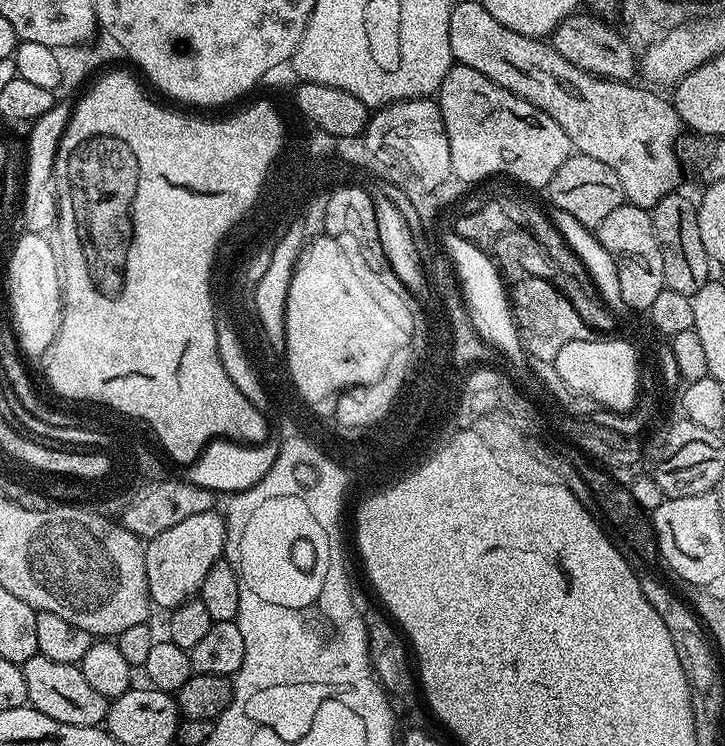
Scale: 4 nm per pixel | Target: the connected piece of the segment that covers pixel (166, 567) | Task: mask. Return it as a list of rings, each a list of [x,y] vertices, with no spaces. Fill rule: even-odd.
[[[213,510],[206,514],[194,514],[183,522],[162,530],[153,540],[147,541],[146,582],[148,593],[157,609],[171,610],[193,599],[199,593],[210,566],[214,566],[225,555],[224,543],[228,540],[228,525],[223,515]]]

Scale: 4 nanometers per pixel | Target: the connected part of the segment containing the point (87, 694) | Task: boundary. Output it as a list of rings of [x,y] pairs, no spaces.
[[[37,654],[31,656],[22,667],[26,678],[28,704],[46,714],[46,718],[87,728],[103,725],[110,702],[105,696],[98,694],[98,690],[94,690],[94,686],[90,686],[86,678],[82,678],[77,665],[50,662],[50,658]]]

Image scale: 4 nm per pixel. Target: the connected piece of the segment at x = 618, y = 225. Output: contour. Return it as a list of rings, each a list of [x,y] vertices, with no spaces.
[[[625,202],[601,222],[594,233],[617,267],[619,289],[626,308],[640,314],[647,313],[648,308],[654,306],[654,298],[658,298],[665,288],[662,250],[658,246],[651,211]]]

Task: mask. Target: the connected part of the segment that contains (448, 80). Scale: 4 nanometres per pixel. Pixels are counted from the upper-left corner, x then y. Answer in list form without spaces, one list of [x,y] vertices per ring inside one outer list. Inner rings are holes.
[[[453,63],[446,78],[442,78],[438,103],[450,142],[452,176],[460,182],[484,180],[505,172],[532,188],[544,190],[562,162],[573,155],[570,138],[550,114],[542,114],[530,102],[490,82],[486,74],[470,70],[470,66]]]

